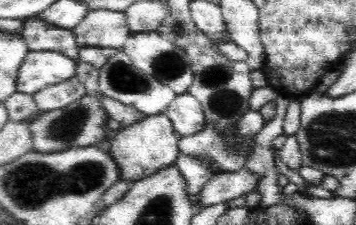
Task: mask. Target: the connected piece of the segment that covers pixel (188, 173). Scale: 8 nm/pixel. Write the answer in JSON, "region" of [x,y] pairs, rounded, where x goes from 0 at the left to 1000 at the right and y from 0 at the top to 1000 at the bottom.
{"region":[[[506,676],[492,729],[511,769],[522,818],[528,818],[528,853],[542,920],[559,929],[562,849],[590,809],[598,782],[612,773],[610,756],[587,751],[587,733],[576,733],[567,716],[553,716],[551,698],[528,698],[511,676]]]}

